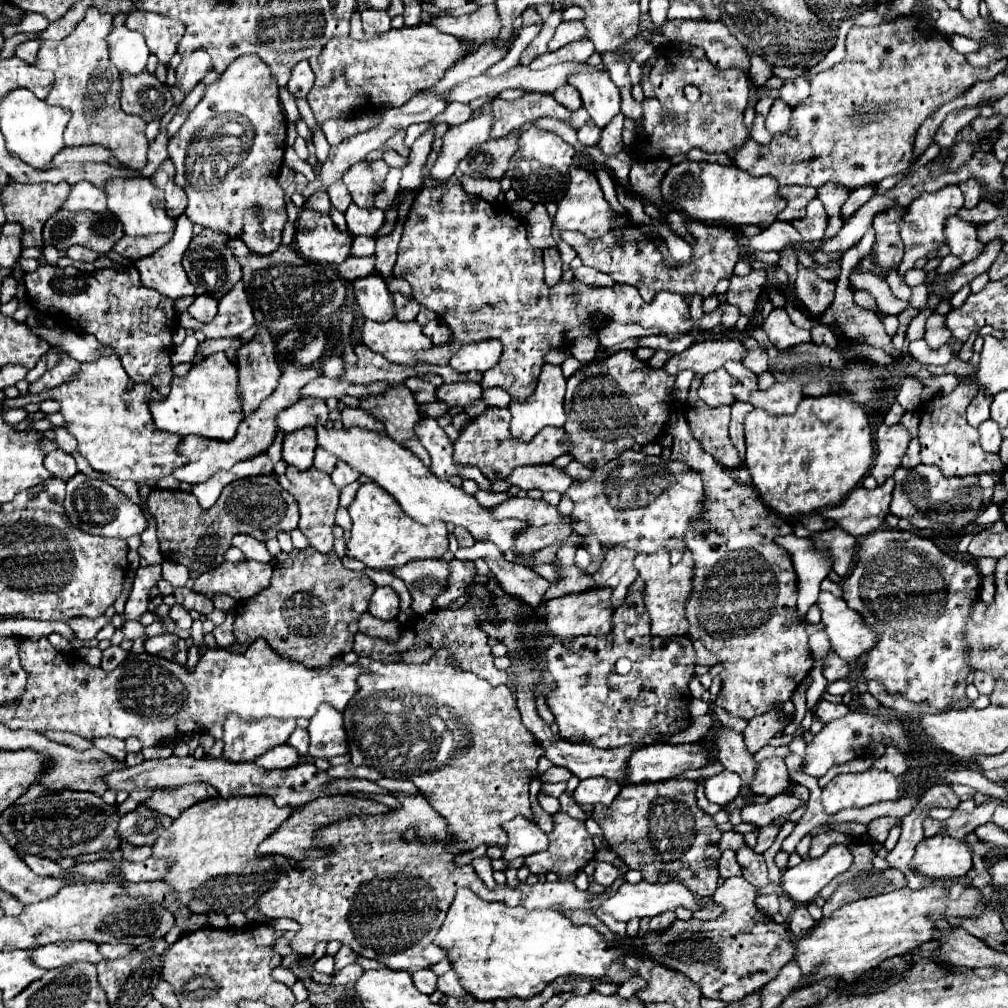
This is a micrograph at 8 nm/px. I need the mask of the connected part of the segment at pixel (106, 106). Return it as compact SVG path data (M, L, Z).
M90 3L86 7L84 19L68 37L60 41L40 41L36 67L52 69L56 75L46 103L60 105L72 111L72 119L64 133L64 141L68 147L98 143L110 147L122 165L130 169L142 169L146 165L148 151L148 139L144 135L146 121L120 109L120 71L112 65L106 49L106 37L112 29L112 19L112 13Z

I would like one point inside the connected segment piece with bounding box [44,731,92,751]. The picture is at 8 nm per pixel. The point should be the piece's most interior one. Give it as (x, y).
(68, 739)

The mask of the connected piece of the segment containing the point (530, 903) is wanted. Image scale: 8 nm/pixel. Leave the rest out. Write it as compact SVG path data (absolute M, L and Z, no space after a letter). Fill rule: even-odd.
M478 877L478 889L472 889L482 899L490 901L506 901L508 905L516 907L522 905L526 909L592 909L590 899L596 893L578 891L572 881L556 881L556 883L520 883L512 891L488 891L484 881Z

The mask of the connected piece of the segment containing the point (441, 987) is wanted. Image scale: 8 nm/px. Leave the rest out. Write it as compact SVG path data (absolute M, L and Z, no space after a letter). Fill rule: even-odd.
M448 971L442 977L438 977L438 991L442 991L444 995L450 995L450 997L464 997L464 993L466 993L462 989L462 985L458 983L458 975L454 971Z

